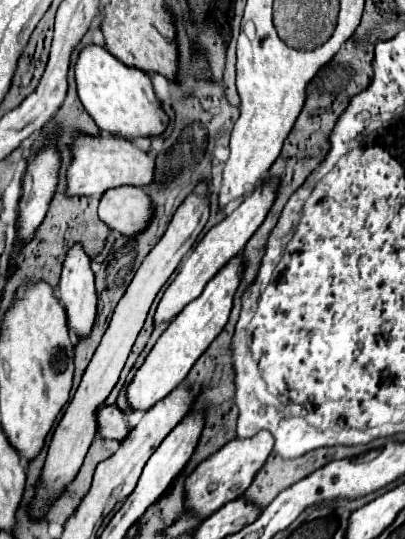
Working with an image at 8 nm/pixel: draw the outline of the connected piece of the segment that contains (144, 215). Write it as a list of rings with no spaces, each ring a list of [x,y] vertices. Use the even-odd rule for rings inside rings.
[[[124,185],[108,189],[100,197],[98,215],[110,229],[122,235],[138,235],[150,221],[150,199],[142,187]]]

